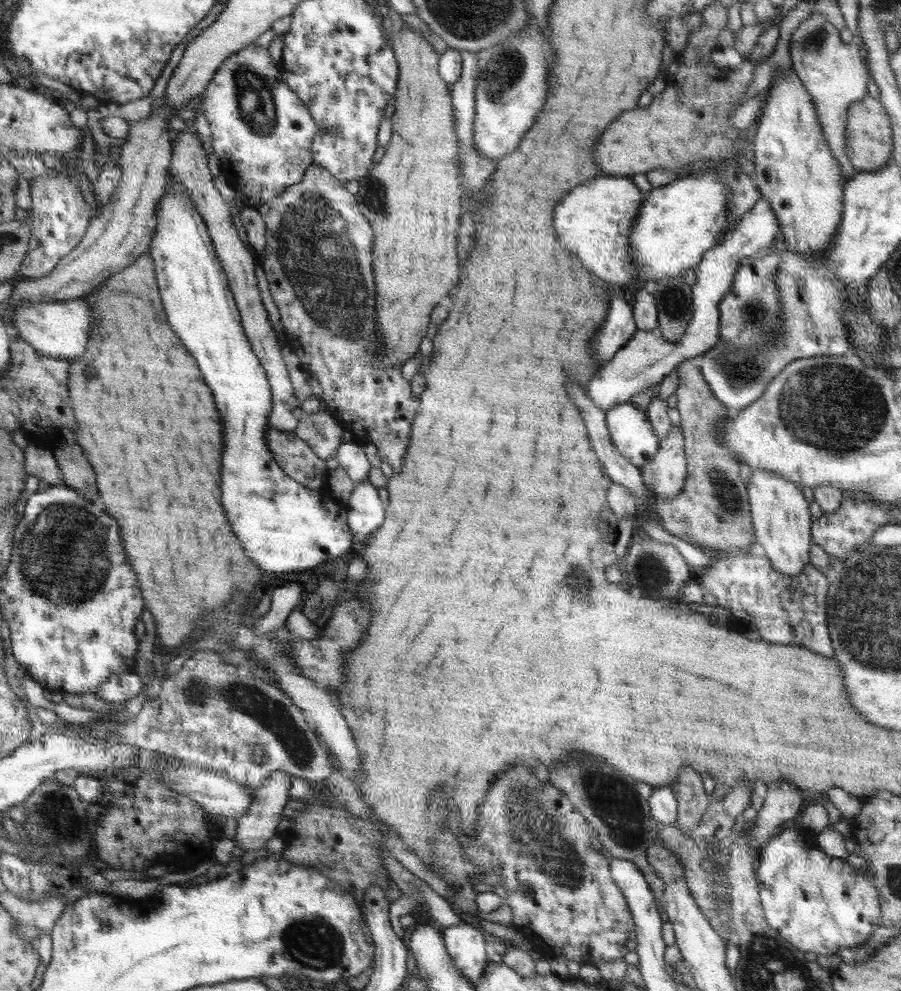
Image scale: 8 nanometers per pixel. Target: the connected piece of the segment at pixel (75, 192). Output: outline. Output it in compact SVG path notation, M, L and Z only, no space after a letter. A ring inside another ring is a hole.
M77 156L65 157L65 167L62 170L50 169L45 177L36 177L34 182L30 184L30 232L33 238L39 240L39 245L34 251L28 251L19 272L13 277L14 281L20 281L24 277L41 278L49 275L56 270L60 260L66 257L70 250L75 250L85 236L84 232L88 230L88 222L90 220L90 208L84 202L80 190L72 184L73 162L79 161Z

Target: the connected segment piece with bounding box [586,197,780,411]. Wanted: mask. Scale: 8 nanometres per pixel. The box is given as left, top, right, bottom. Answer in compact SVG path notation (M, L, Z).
M760 198L750 212L742 215L737 227L717 247L706 251L702 260L694 267L696 282L691 286L693 315L680 341L666 341L657 328L651 331L637 330L632 339L589 380L586 391L592 402L603 411L629 402L632 396L640 394L645 388L657 386L681 362L688 359L697 360L712 349L719 337L718 305L734 282L739 262L743 261L745 256L753 256L761 249L770 248L770 244L779 239L779 230L780 222L776 213L772 211L768 200Z

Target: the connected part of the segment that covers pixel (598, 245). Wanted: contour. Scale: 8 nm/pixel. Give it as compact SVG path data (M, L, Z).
M596 178L574 188L554 214L554 228L564 246L580 260L584 268L606 282L636 284L637 266L629 253L629 234L637 219L645 194L628 178Z

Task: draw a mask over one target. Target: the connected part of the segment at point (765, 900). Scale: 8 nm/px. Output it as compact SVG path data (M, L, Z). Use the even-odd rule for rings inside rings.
M800 826L786 828L780 834L769 839L767 844L758 850L759 858L756 865L756 878L757 878L757 891L759 892L759 899L765 914L767 923L778 933L782 935L790 944L793 944L798 950L803 953L815 952L816 954L822 954L822 956L832 956L832 954L838 954L840 948L852 948L859 944L862 944L872 936L872 933L880 925L880 901L879 894L876 888L874 888L873 881L870 881L866 876L862 868L852 868L846 859L831 857L825 852L822 852L817 845L817 839L814 835L808 833Z

